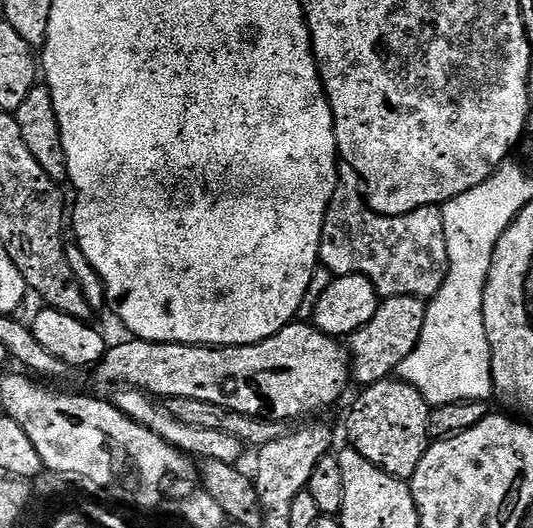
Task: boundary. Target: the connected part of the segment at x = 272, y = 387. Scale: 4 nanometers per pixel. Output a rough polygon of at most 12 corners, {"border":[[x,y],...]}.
{"border":[[309,321],[261,343],[126,338],[95,372],[162,400],[290,421],[351,383]]}

